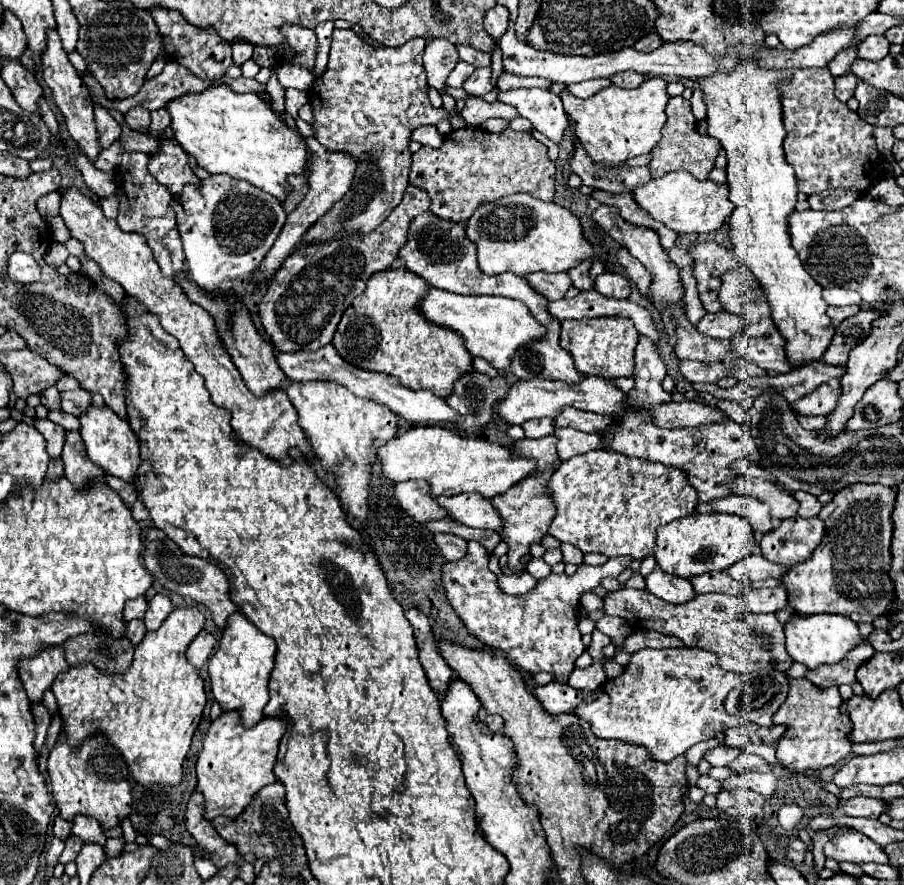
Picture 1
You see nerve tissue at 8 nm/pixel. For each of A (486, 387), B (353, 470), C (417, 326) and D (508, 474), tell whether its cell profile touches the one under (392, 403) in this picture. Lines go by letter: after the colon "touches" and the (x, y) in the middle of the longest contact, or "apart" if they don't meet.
A: touches (453, 409)
B: touches (349, 391)
C: touches (385, 373)
D: touches (428, 423)

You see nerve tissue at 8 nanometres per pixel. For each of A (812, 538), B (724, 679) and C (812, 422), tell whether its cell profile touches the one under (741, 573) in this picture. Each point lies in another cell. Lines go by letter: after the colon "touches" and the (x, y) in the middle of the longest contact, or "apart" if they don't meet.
A: touches (770, 560)
B: apart
C: apart

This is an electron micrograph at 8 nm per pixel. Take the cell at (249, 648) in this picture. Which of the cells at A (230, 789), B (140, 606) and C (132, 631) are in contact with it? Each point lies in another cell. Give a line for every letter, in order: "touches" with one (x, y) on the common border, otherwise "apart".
A: touches (241, 720)
B: apart
C: apart

